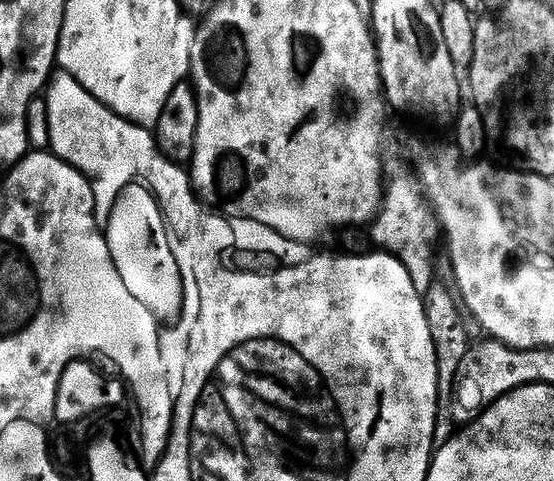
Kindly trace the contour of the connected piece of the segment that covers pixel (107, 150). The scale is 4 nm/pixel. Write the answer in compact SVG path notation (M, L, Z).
M59 69L51 75L45 88L47 95L47 139L50 150L70 167L82 171L92 180L108 179L120 189L126 188L140 170L141 159L135 156L140 128L114 115L104 103L97 101L68 71Z

